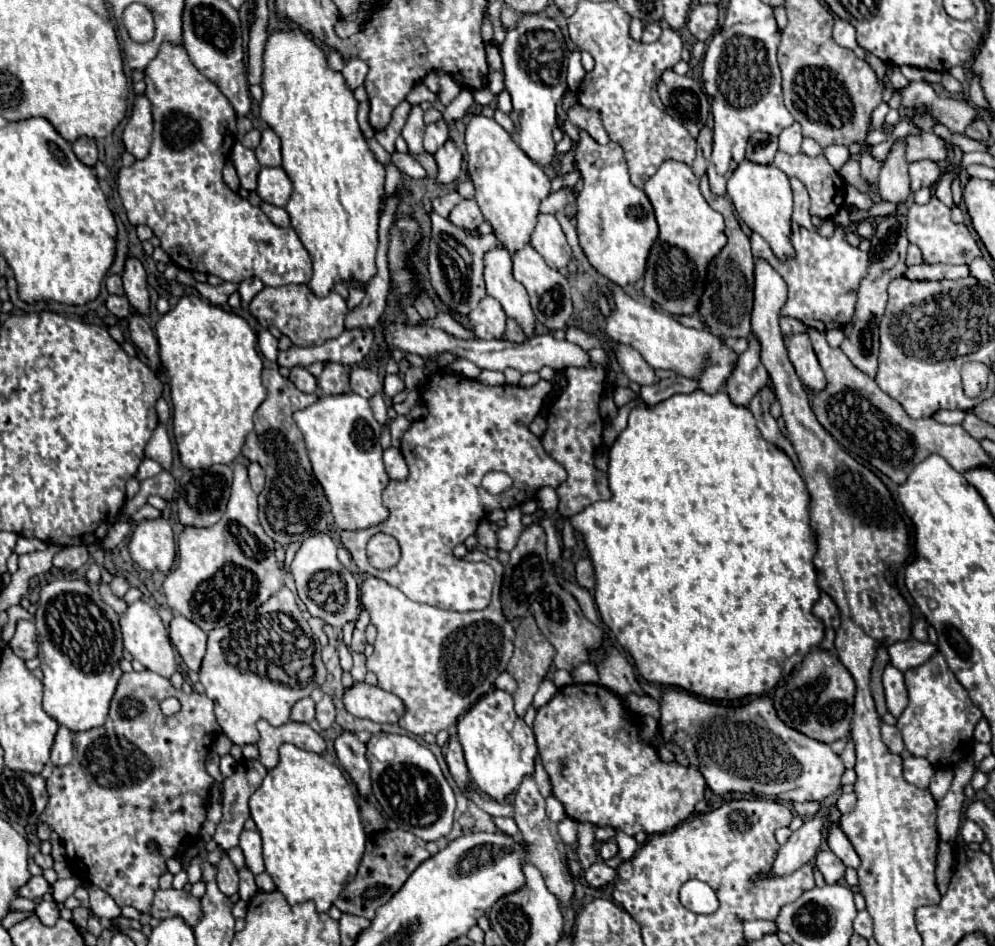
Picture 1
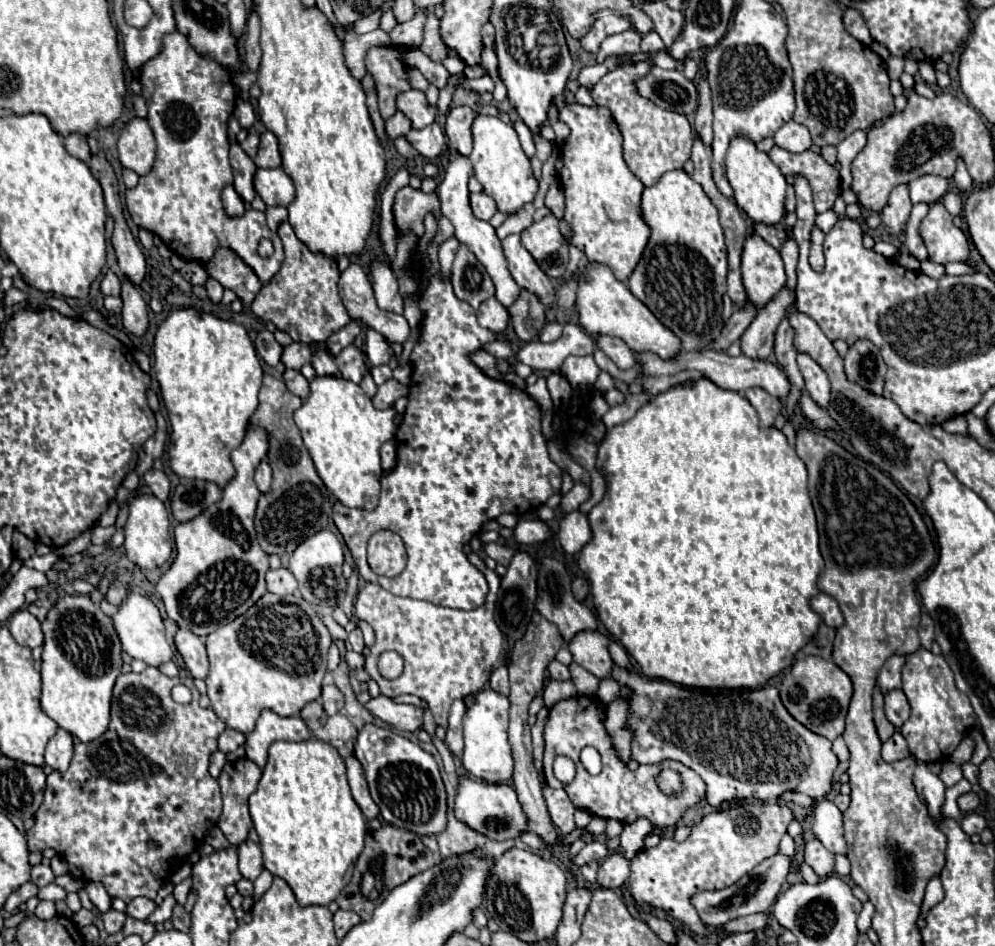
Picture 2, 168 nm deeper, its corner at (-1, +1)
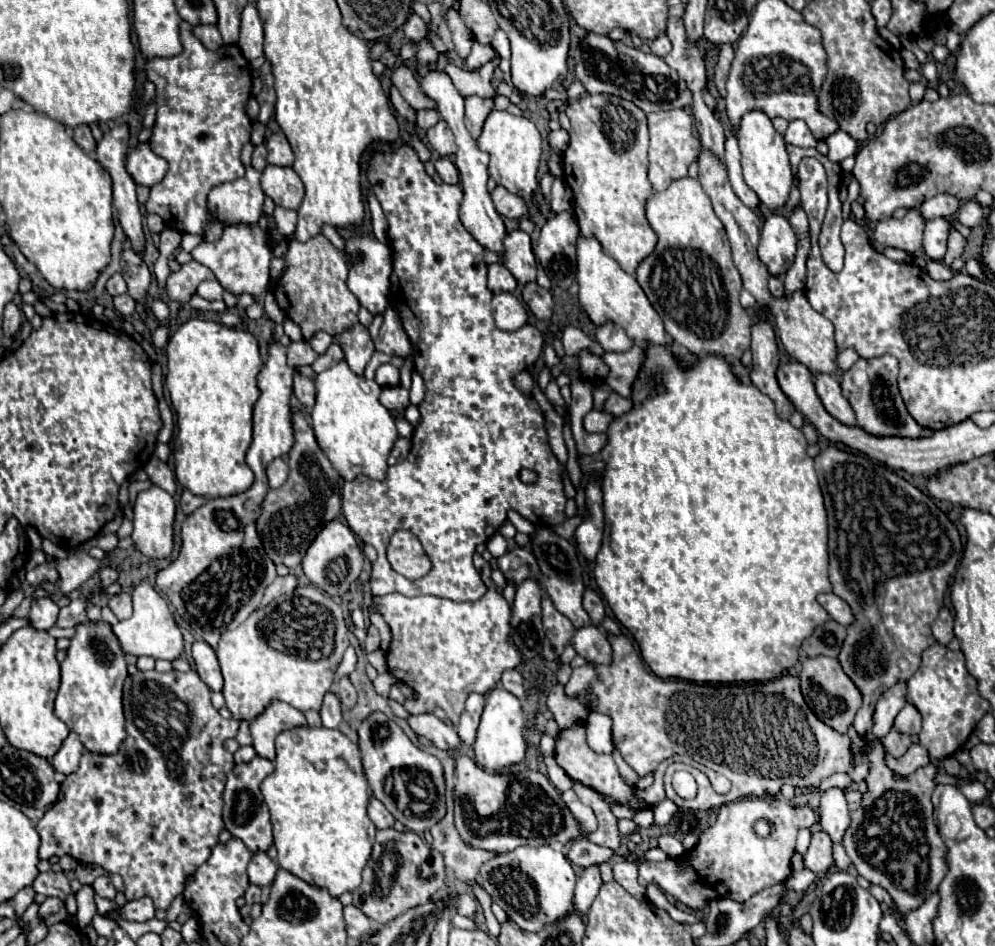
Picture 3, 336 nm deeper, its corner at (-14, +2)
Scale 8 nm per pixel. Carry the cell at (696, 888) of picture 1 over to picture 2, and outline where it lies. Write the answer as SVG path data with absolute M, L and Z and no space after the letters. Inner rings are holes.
M776 853L768 859L764 859L760 865L756 865L748 875L744 875L732 887L724 887L724 889L718 889L718 891L698 891L696 895L692 895L690 901L696 907L700 919L708 927L720 927L722 923L726 923L734 917L758 913L758 911L768 911L772 907L772 903L776 901L778 893L782 891L784 883L786 883L786 877L792 869L792 861L794 861L794 857Z

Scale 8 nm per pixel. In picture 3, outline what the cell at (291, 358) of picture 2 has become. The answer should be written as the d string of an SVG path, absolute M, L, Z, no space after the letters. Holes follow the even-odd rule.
M293 342L289 348L287 348L287 364L291 368L295 366L305 366L305 364L313 364L313 360L317 360L317 352L305 342Z

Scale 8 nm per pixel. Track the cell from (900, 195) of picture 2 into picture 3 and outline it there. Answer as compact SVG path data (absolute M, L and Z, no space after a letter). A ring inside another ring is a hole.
M911 208L903 220L883 220L873 230L873 248L881 254L885 248L897 248L915 254L923 240L923 216Z

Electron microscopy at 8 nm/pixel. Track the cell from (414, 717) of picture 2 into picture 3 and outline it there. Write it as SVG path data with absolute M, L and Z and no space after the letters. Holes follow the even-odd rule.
M433 714L409 716L409 726L413 728L415 734L425 736L439 750L459 750L461 748L461 738L457 736L455 728L443 724Z

